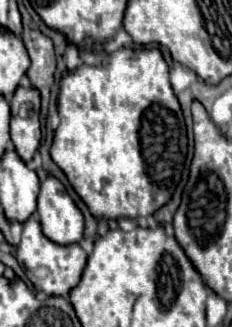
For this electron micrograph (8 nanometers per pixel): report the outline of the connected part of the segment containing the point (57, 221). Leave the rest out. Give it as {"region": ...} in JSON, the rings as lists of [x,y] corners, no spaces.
{"region":[[[48,176],[40,184],[38,218],[42,222],[44,234],[50,240],[56,240],[58,244],[72,244],[82,240],[84,216],[74,204],[66,186],[54,176]]]}

